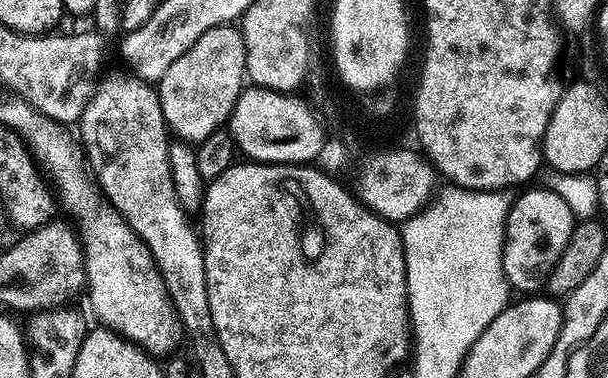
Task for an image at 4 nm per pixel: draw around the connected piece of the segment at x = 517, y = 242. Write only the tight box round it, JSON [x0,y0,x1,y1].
[503,188,575,292]

